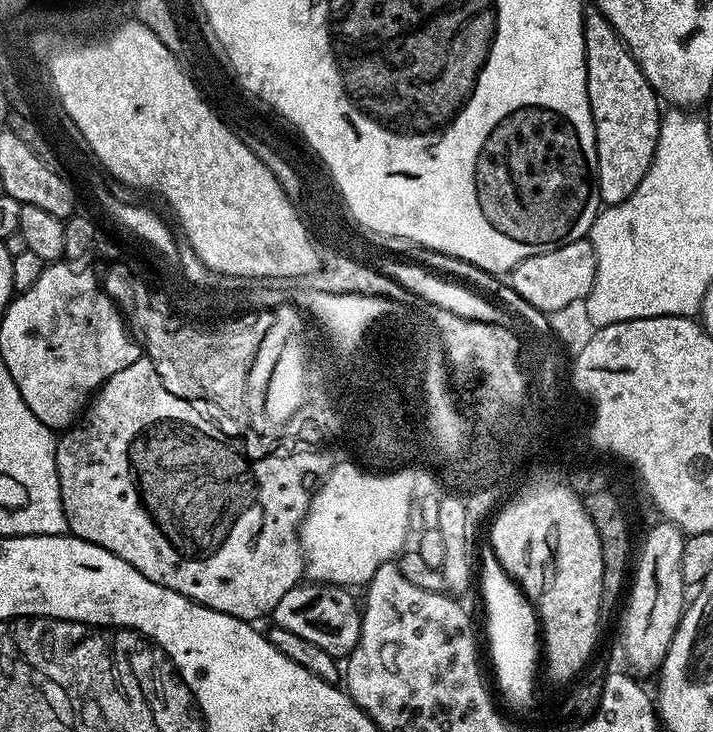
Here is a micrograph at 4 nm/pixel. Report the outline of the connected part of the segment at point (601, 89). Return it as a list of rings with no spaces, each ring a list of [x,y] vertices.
[[[595,10],[584,13],[584,49],[588,55],[588,101],[592,121],[596,123],[598,190],[605,205],[621,204],[638,190],[654,158],[660,133],[661,101],[640,69],[640,63],[628,52],[624,39],[610,26],[608,19]]]

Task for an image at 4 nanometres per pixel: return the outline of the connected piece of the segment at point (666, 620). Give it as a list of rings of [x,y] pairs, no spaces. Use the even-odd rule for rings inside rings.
[[[671,522],[659,523],[649,530],[640,548],[640,561],[636,564],[636,577],[630,580],[632,593],[624,612],[624,656],[633,673],[655,671],[664,663],[664,655],[686,607],[686,585],[680,573],[686,536]]]

